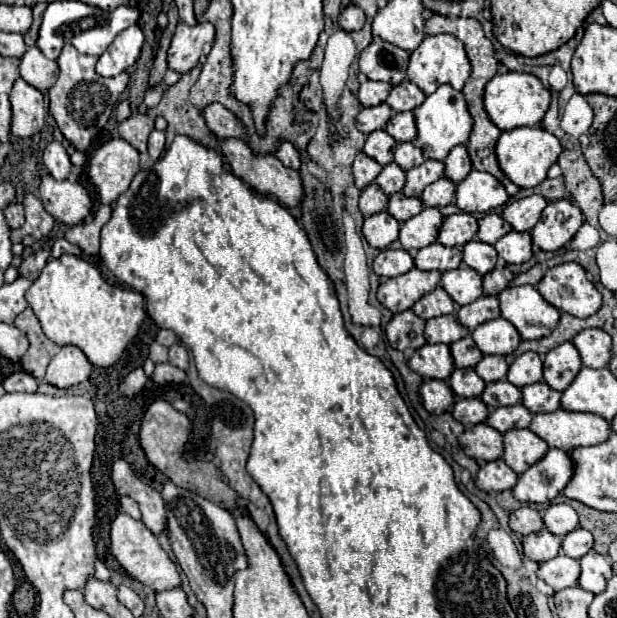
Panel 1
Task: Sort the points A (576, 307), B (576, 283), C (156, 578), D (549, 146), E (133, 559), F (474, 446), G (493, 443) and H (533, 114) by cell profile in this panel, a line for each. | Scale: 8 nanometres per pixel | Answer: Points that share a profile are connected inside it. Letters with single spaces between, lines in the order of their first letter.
A B
C E
D
F G
H

